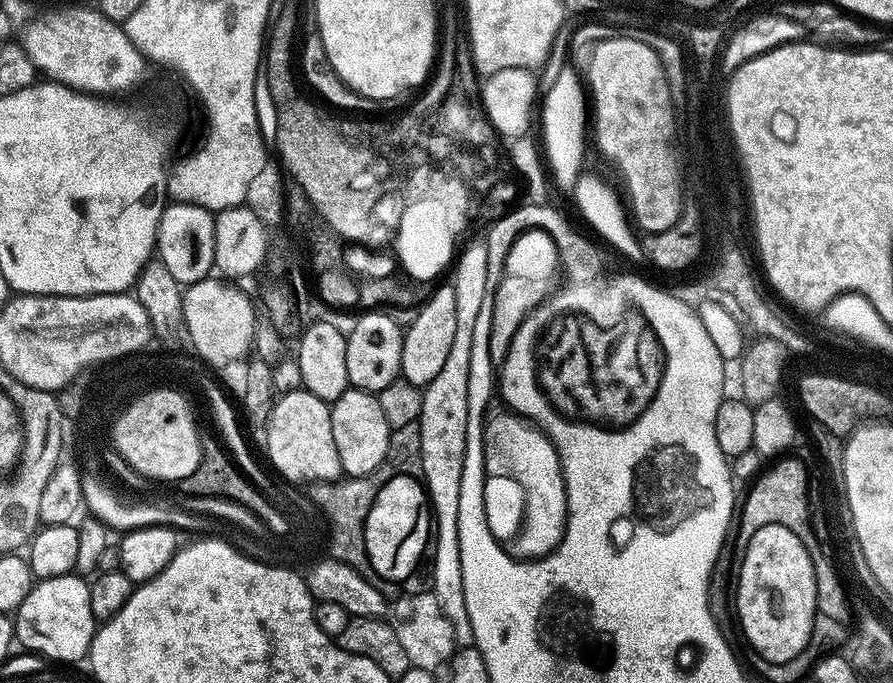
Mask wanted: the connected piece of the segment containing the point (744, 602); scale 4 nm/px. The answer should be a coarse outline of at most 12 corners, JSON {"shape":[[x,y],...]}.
{"shape":[[798,534],[746,546],[734,616],[763,663],[790,662],[817,615]]}

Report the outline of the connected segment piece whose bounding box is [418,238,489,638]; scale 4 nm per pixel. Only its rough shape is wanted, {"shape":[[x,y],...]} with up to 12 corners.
{"shape":[[485,239],[454,264],[457,329],[423,389],[422,483],[432,585],[456,638],[472,635],[458,550],[474,325]]}

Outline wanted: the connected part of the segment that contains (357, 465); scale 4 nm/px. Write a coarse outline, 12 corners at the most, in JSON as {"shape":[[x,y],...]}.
{"shape":[[349,387],[331,401],[345,477],[388,456],[379,395]]}

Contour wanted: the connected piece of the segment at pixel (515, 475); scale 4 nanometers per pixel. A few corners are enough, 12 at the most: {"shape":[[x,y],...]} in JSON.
{"shape":[[513,412],[484,425],[487,475],[512,478],[524,517],[515,559],[560,544],[568,515],[551,440]]}

